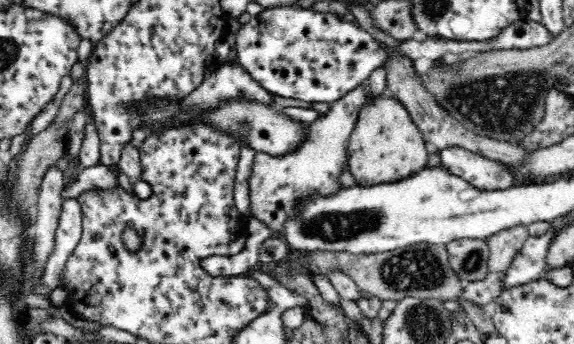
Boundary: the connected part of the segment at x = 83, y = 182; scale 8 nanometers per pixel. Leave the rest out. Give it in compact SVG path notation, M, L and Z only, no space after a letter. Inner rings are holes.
M102 164L92 167L84 166L74 182L64 188L62 200L68 197L77 198L86 190L108 190L118 186L118 176L111 166Z

